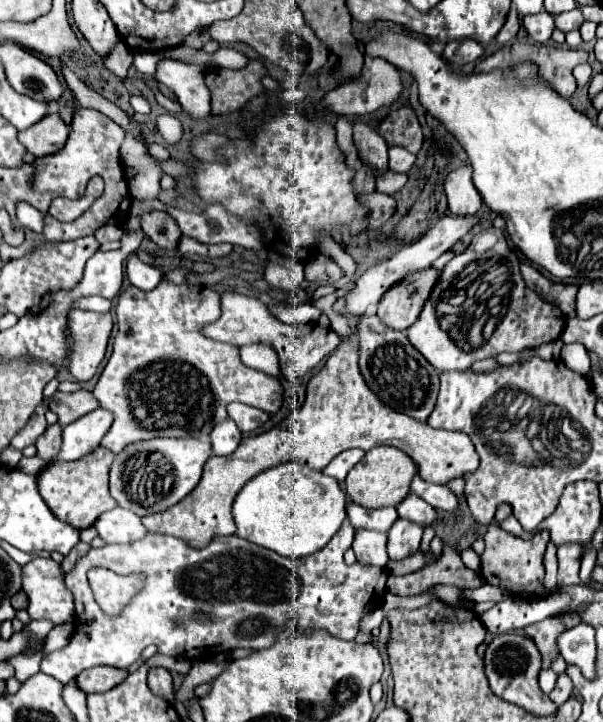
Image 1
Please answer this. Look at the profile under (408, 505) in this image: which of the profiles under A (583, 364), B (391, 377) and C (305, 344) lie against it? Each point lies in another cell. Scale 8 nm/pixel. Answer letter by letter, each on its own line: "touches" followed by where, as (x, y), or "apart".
A: apart
B: apart
C: apart

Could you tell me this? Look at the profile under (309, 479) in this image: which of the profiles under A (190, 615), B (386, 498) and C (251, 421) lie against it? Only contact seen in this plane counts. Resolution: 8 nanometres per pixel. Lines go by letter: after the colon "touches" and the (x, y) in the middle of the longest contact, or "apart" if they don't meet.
A: touches (286, 555)
B: touches (345, 492)
C: apart

